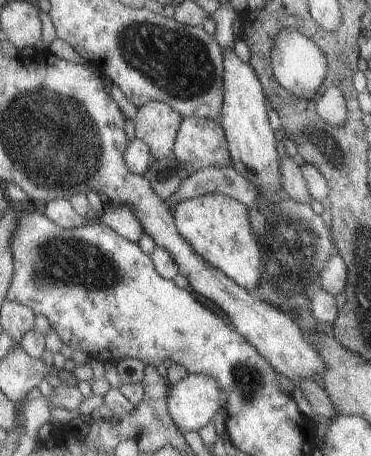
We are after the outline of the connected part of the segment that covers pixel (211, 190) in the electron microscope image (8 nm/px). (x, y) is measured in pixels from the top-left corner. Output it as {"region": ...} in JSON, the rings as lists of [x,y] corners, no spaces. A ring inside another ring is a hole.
{"region":[[[231,165],[227,167],[209,166],[188,175],[179,184],[179,187],[175,189],[175,193],[170,195],[167,199],[164,199],[164,201],[172,207],[183,199],[203,194],[221,194],[231,197],[231,199],[235,199],[235,201],[242,203],[246,208],[253,208],[255,206],[255,201],[257,201],[257,187],[255,187],[251,181],[241,177]]]}

